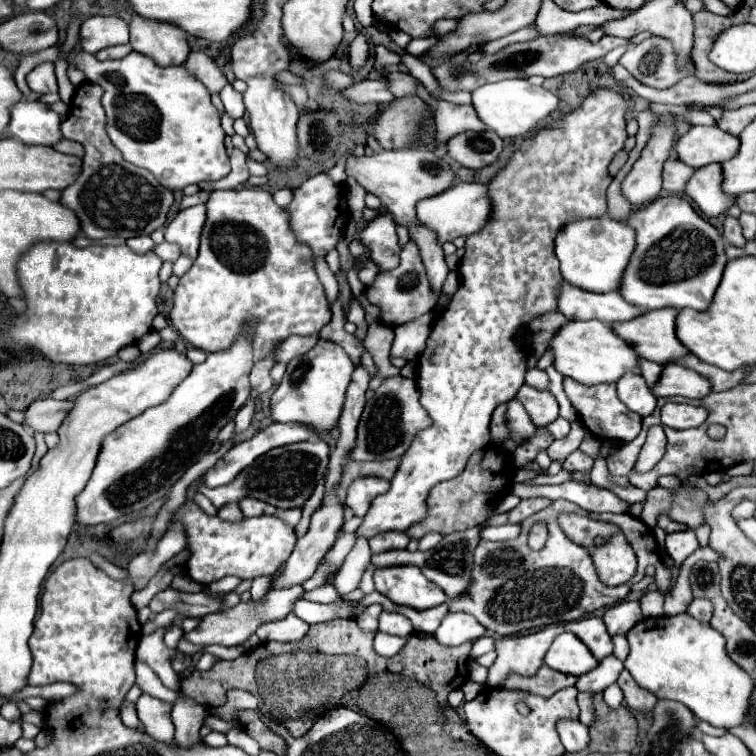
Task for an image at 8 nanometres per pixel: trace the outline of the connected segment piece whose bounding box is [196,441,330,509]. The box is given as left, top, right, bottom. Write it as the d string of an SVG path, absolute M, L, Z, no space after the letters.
M304 441L292 443L284 447L270 449L268 453L260 455L252 467L242 471L232 483L209 489L204 485L204 479L198 479L196 491L202 491L216 507L222 507L232 501L240 501L242 497L256 497L260 501L268 501L278 509L302 509L304 503L310 499L316 483L324 479L330 459L330 447L322 441Z

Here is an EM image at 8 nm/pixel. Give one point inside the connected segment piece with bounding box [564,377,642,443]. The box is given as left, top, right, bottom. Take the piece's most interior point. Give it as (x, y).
(601, 412)

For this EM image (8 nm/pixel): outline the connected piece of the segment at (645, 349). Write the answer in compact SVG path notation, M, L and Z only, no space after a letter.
M656 309L628 321L616 323L612 329L628 341L638 355L654 363L672 363L688 355L686 347L676 337L678 309Z

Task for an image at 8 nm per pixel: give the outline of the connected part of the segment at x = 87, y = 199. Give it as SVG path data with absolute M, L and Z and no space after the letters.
M80 83L74 91L68 117L60 123L60 131L66 139L78 141L84 147L84 169L74 185L62 191L62 203L70 207L80 223L82 231L90 239L104 237L138 237L150 235L166 221L168 209L174 203L172 191L162 187L148 171L122 159L120 151L106 135L106 113L100 103L102 87L96 83Z

